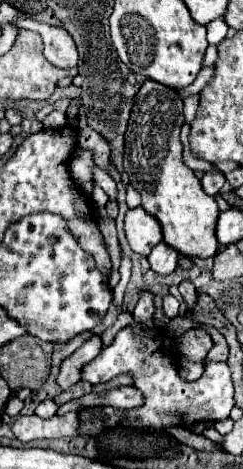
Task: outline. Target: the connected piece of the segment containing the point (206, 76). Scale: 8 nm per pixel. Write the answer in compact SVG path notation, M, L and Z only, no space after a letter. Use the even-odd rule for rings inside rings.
M210 65L210 67L206 67L206 69L202 69L202 73L198 73L198 77L196 77L196 83L190 85L190 89L182 89L182 91L178 91L178 93L180 93L180 95L200 93L200 91L212 81L212 77L214 77L214 69L216 69L216 65Z

